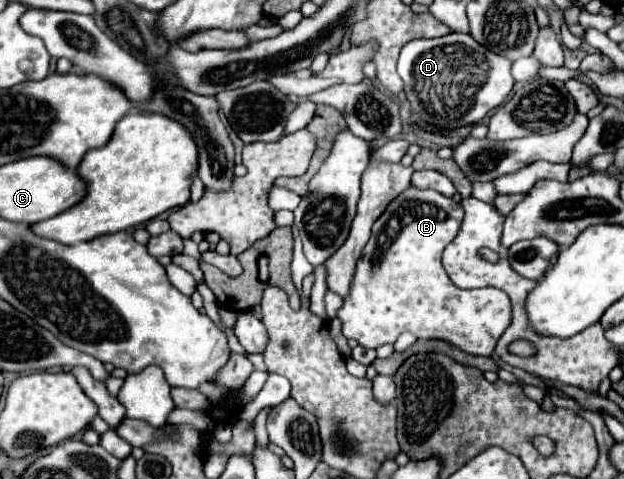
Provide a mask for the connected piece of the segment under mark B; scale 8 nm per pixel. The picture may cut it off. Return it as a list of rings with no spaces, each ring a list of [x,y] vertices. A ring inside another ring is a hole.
[[[413,185],[399,193],[383,215],[373,225],[373,235],[363,249],[361,259],[357,261],[357,273],[351,285],[351,293],[339,309],[339,319],[343,323],[343,335],[347,339],[357,339],[361,347],[377,349],[385,343],[395,343],[403,331],[413,333],[417,339],[443,339],[465,353],[489,357],[511,323],[511,301],[509,297],[495,291],[463,291],[455,287],[441,265],[441,253],[451,243],[461,227],[463,207],[449,197],[443,197],[433,189],[415,189]]]

